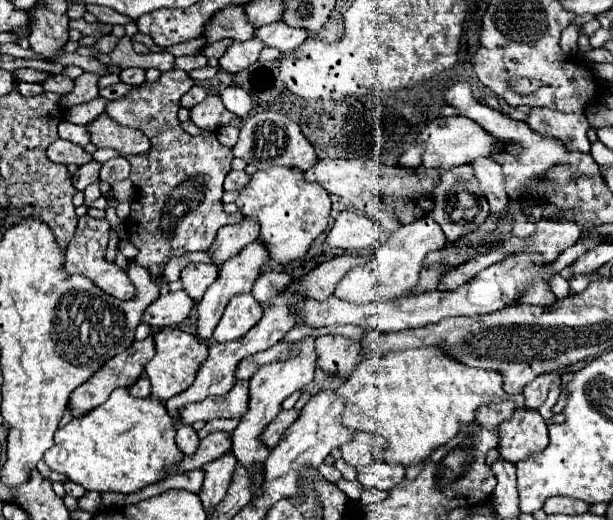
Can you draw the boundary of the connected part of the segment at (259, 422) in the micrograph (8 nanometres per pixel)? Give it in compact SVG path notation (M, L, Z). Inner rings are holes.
M312 336L296 342L296 356L286 362L274 362L268 366L262 366L254 378L250 378L250 402L248 402L248 412L240 418L238 428L232 432L232 452L246 470L258 468L259 472L255 474L251 485L252 500L263 492L263 483L265 480L264 464L266 454L270 454L270 448L262 442L262 430L278 416L282 410L282 402L296 390L302 390L306 384L312 382L314 378L314 366L316 366L316 350L314 350L314 340Z

